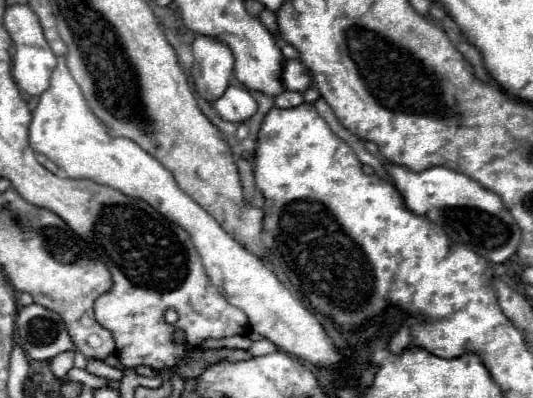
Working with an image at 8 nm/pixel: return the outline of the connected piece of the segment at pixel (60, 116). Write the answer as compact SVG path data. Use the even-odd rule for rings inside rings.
M64 56L58 58L50 88L40 96L38 106L32 112L30 146L34 152L48 156L52 162L64 168L70 178L90 178L98 184L120 190L126 196L146 200L164 218L182 226L192 236L210 282L232 306L240 308L248 316L252 330L274 342L280 350L300 356L316 366L340 366L342 356L336 352L332 340L316 316L302 304L302 300L290 292L260 258L240 246L202 206L182 192L172 174L158 164L158 160L138 148L138 144L132 140L110 136L106 124L102 124L102 120L90 112L82 90L66 68Z

